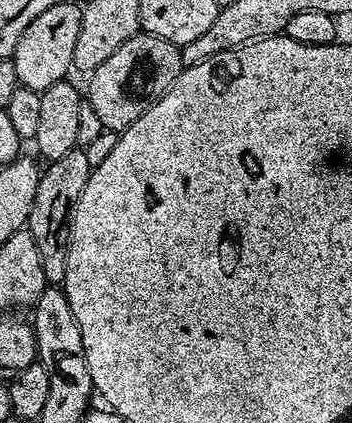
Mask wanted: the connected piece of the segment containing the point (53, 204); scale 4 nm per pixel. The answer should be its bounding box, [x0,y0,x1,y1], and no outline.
[26,150,91,285]

